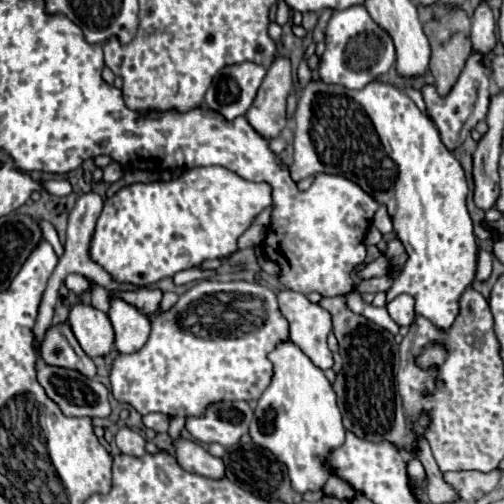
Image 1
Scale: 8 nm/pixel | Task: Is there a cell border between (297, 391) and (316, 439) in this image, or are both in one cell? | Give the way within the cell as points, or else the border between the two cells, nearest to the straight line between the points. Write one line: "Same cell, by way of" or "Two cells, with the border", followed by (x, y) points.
Same cell, by way of (313, 416)

